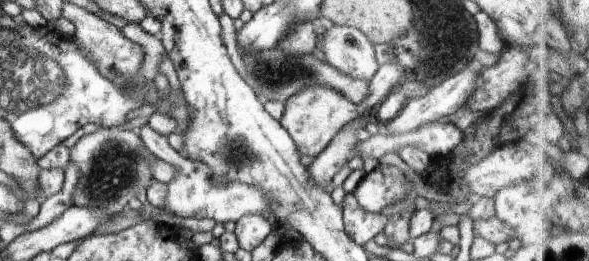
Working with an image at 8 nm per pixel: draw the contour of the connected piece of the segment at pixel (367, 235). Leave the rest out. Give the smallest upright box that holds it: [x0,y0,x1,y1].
[341,193,387,245]

